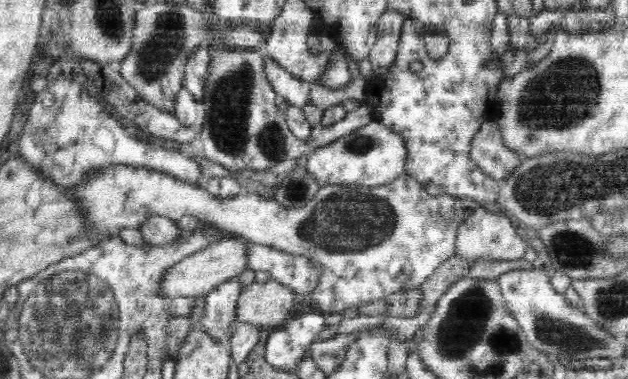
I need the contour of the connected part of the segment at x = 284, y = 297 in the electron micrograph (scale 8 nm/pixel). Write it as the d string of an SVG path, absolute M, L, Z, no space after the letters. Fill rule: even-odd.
M278 280L252 283L245 286L236 303L236 316L239 323L257 324L267 328L290 319L294 308L294 289Z

